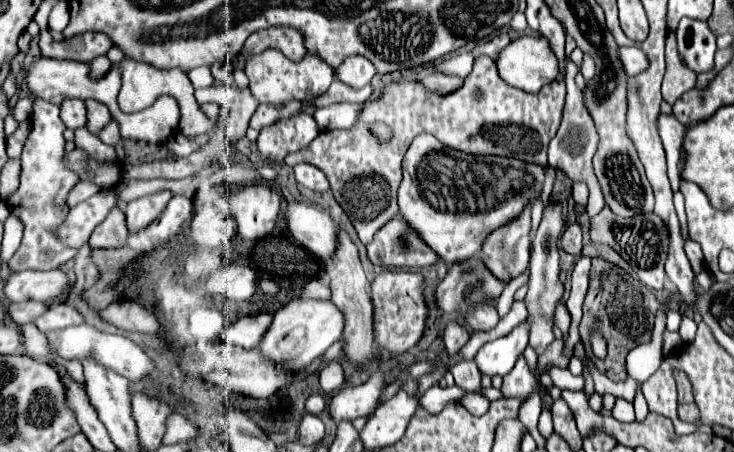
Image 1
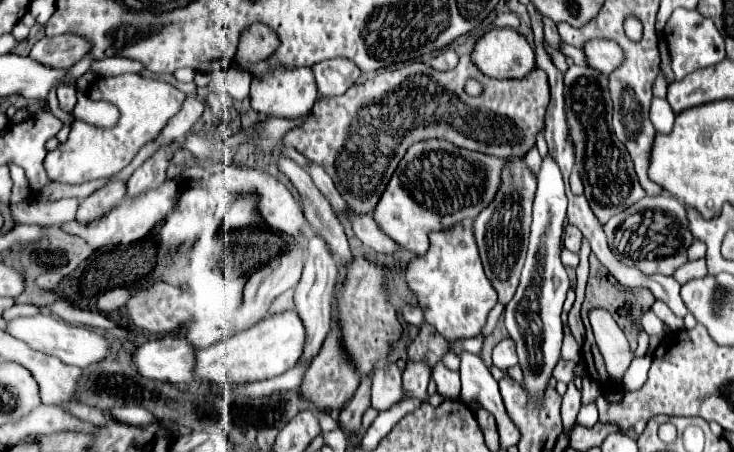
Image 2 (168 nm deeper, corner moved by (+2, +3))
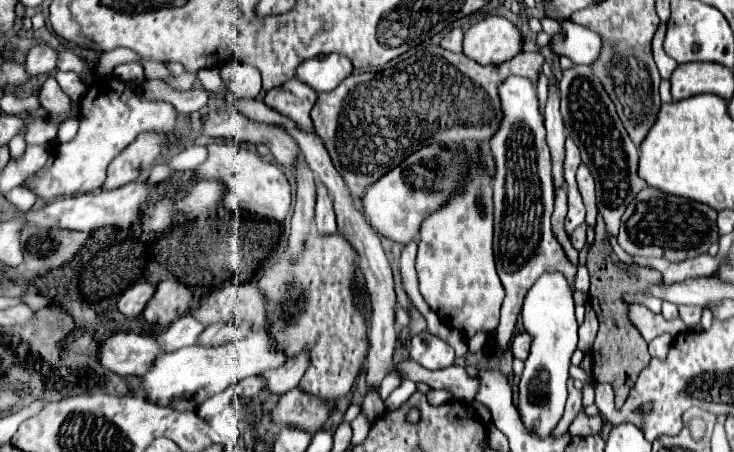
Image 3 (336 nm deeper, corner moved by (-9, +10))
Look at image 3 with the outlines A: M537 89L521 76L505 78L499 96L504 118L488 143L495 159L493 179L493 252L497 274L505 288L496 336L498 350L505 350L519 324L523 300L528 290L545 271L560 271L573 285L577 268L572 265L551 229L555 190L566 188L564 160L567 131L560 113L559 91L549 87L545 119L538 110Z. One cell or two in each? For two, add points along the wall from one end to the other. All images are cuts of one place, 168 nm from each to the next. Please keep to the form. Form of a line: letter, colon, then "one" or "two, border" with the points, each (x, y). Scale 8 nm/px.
A: two, border (544, 119), (544, 137), (550, 156), (551, 181), (555, 189)

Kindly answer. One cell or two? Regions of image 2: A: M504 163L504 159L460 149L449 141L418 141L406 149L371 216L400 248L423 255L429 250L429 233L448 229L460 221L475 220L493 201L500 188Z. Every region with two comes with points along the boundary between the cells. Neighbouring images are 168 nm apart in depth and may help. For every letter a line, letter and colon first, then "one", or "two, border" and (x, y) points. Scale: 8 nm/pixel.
A: one

